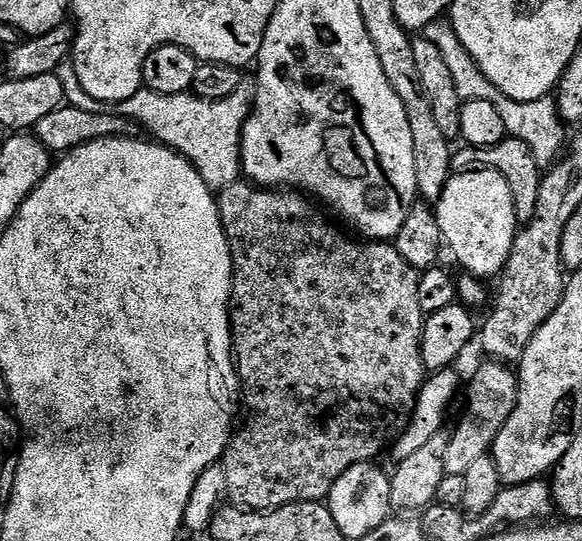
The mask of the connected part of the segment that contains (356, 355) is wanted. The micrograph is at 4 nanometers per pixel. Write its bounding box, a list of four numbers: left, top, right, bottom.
[218,179,426,511]

